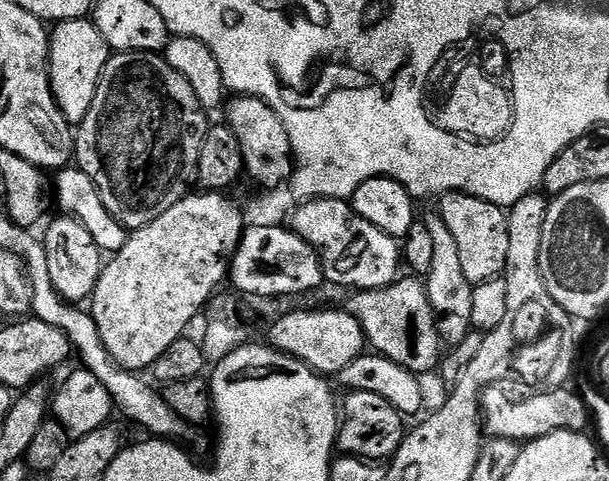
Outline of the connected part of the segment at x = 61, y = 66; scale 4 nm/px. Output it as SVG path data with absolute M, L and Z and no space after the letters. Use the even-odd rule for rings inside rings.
M77 18L71 22L60 22L53 27L50 34L50 87L54 93L56 104L63 116L77 124L88 116L88 108L92 108L92 100L96 96L96 88L100 84L100 76L106 67L106 61L112 51L106 45L104 36L95 28L93 21Z

